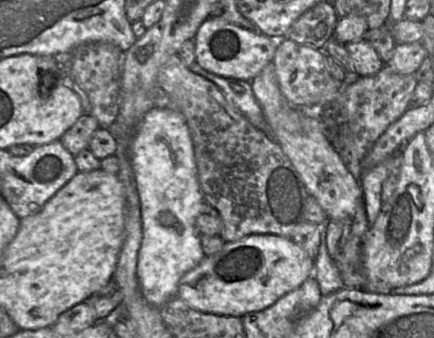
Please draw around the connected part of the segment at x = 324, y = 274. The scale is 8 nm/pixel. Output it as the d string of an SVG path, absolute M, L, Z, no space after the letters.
M328 221L317 224L317 227L320 231L321 242L318 255L315 259L315 270L313 275L319 284L320 293L322 296L327 296L344 288L344 284L336 262L327 250L326 236Z

